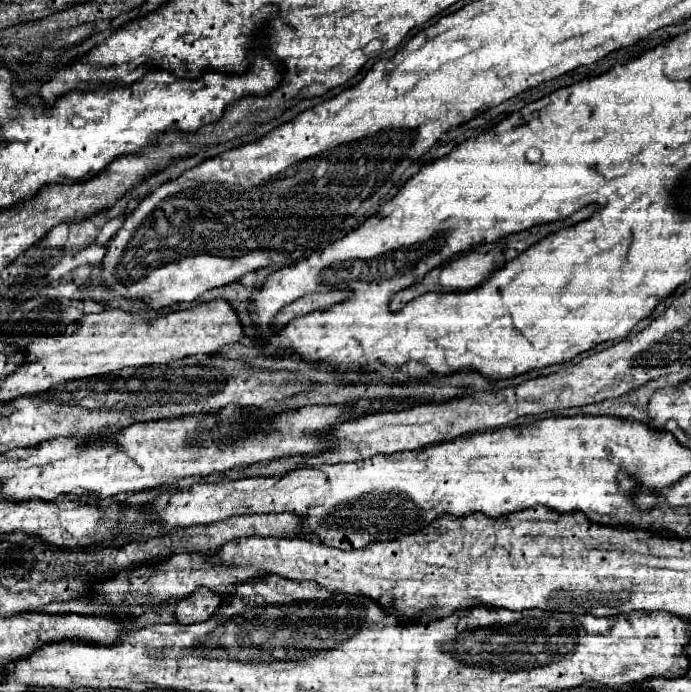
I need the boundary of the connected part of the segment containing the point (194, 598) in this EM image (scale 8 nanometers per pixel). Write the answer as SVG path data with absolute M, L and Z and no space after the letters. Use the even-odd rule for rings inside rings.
M198 590L190 598L176 602L174 616L178 624L204 622L218 610L220 604L222 604L222 598L218 598L218 594L208 594L208 590Z

